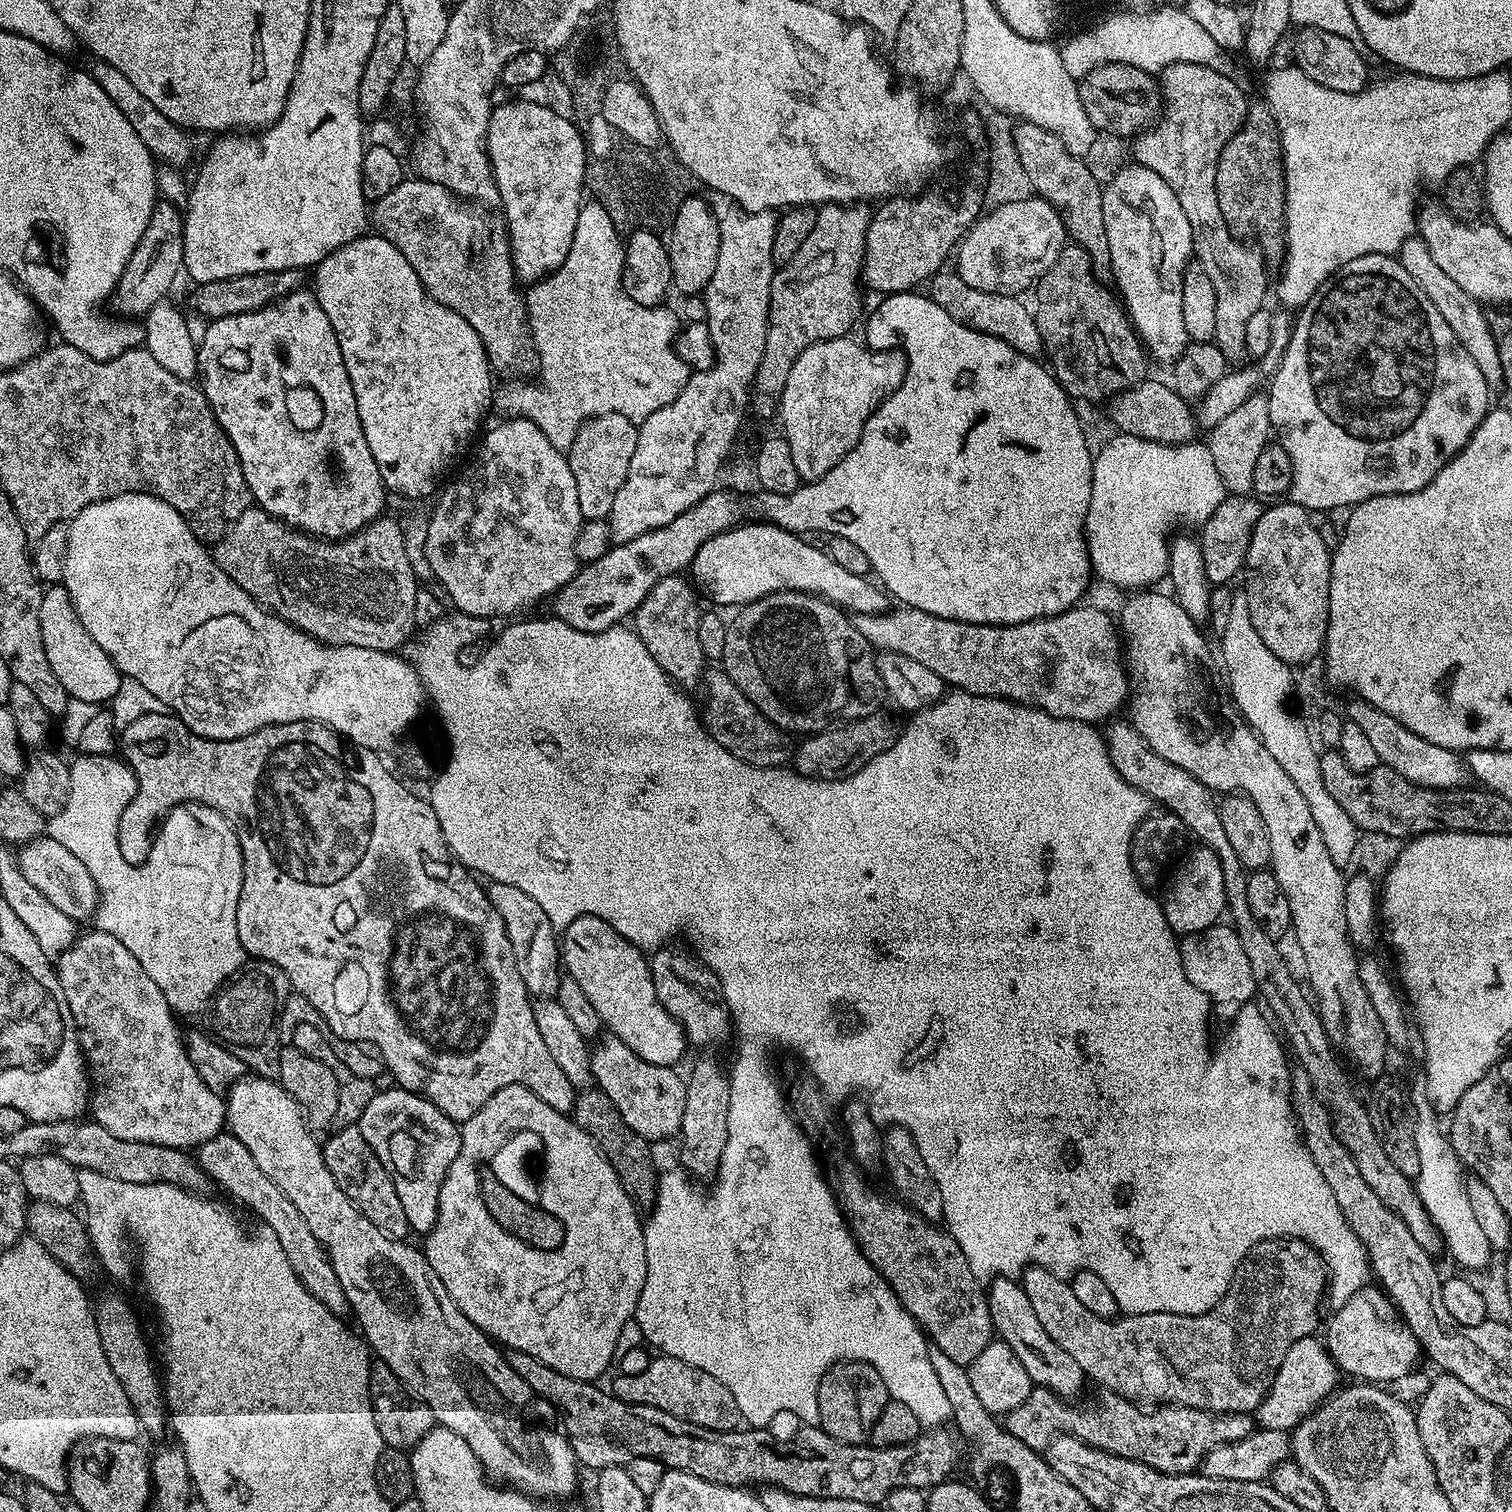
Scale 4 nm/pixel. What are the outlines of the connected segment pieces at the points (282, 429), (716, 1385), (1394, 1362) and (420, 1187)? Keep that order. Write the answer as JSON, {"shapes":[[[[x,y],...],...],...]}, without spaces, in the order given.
{"shapes":[[[[297,290],[283,300],[267,304],[262,310],[211,321],[208,324],[206,336],[198,347],[196,367],[199,387],[202,389],[203,396],[208,399],[217,424],[230,438],[238,454],[238,462],[242,466],[242,474],[246,478],[246,486],[250,490],[255,507],[266,510],[276,519],[300,529],[301,532],[307,532],[309,536],[330,541],[343,540],[345,536],[355,536],[368,524],[374,523],[385,515],[384,479],[382,474],[378,474],[378,462],[374,462],[374,454],[370,454],[366,434],[362,434],[362,418],[358,418],[358,402],[354,398],[354,386],[350,386],[350,374],[346,374],[346,362],[342,362],[342,350],[338,346],[334,326],[330,326],[330,318],[326,318],[326,310],[322,310],[322,306],[311,291]]],[[[657,1355],[650,1366],[642,1370],[642,1374],[617,1375],[615,1379],[610,1385],[610,1391],[627,1404],[654,1406],[658,1410],[666,1410],[666,1414],[674,1414],[678,1418],[719,1432],[734,1432],[741,1427],[742,1417],[738,1402],[734,1402],[734,1394],[730,1394],[730,1390],[726,1390],[718,1378],[706,1374],[706,1370],[698,1370],[698,1366],[690,1366],[690,1362]]],[[[1379,1287],[1361,1288],[1358,1294],[1339,1305],[1335,1311],[1328,1324],[1328,1333],[1323,1333],[1322,1339],[1343,1375],[1345,1372],[1364,1382],[1388,1386],[1391,1380],[1400,1380],[1410,1375],[1416,1363],[1422,1360],[1418,1338],[1409,1330],[1392,1301]]],[[[397,1086],[394,1090],[377,1092],[374,1098],[370,1098],[370,1106],[362,1110],[358,1127],[362,1138],[370,1142],[370,1150],[378,1154],[378,1162],[382,1162],[392,1175],[394,1190],[398,1190],[409,1229],[413,1233],[431,1232],[438,1218],[442,1182],[450,1170],[450,1162],[458,1158],[461,1125],[442,1114],[442,1110],[425,1096]]]]}

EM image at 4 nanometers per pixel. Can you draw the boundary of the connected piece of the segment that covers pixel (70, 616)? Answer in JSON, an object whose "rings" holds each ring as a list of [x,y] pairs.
{"rings":[[[63,586],[44,588],[42,606],[38,610],[38,626],[42,626],[42,646],[46,650],[46,662],[58,677],[68,697],[82,699],[99,706],[107,705],[118,694],[121,674],[114,666],[110,654],[86,634],[86,626],[78,618],[70,602],[70,594]]]}

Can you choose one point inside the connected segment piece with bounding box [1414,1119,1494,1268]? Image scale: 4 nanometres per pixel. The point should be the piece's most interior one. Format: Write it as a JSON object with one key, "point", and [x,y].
{"point":[1440,1183]}

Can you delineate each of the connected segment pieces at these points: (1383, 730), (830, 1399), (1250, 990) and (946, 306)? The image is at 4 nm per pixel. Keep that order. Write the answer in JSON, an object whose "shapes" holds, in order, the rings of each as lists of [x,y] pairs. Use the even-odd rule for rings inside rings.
{"shapes":[[[[1352,698],[1349,701],[1347,719],[1358,725],[1362,734],[1366,734],[1366,739],[1372,743],[1374,754],[1378,754],[1383,767],[1402,774],[1402,778],[1418,786],[1436,788],[1439,792],[1463,788],[1469,783],[1468,766],[1459,753],[1442,746],[1434,746],[1434,742],[1426,742],[1426,738],[1418,738],[1418,734],[1414,734],[1414,730],[1406,730],[1406,726],[1402,726],[1398,718],[1390,718],[1390,714],[1370,706],[1365,700]]],[[[845,1360],[832,1365],[818,1386],[819,1427],[843,1444],[868,1444],[874,1422],[888,1405],[890,1397],[884,1376],[862,1360]]],[[[1217,922],[1211,928],[1183,937],[1179,945],[1186,978],[1190,978],[1198,990],[1205,992],[1213,1005],[1221,1004],[1224,1008],[1235,1010],[1257,995],[1254,970],[1250,970],[1250,958],[1246,958],[1246,950],[1242,950],[1242,942],[1238,942],[1235,928]]],[[[941,270],[930,281],[932,301],[950,318],[961,320],[966,326],[978,330],[982,334],[990,334],[994,338],[1002,338],[1002,342],[1010,342],[1016,350],[1027,356],[1039,357],[1044,350],[1044,343],[1038,334],[1036,317],[1033,309],[1023,304],[1020,296],[1007,296],[986,290],[974,290],[974,286],[966,286],[955,270]]]]}

